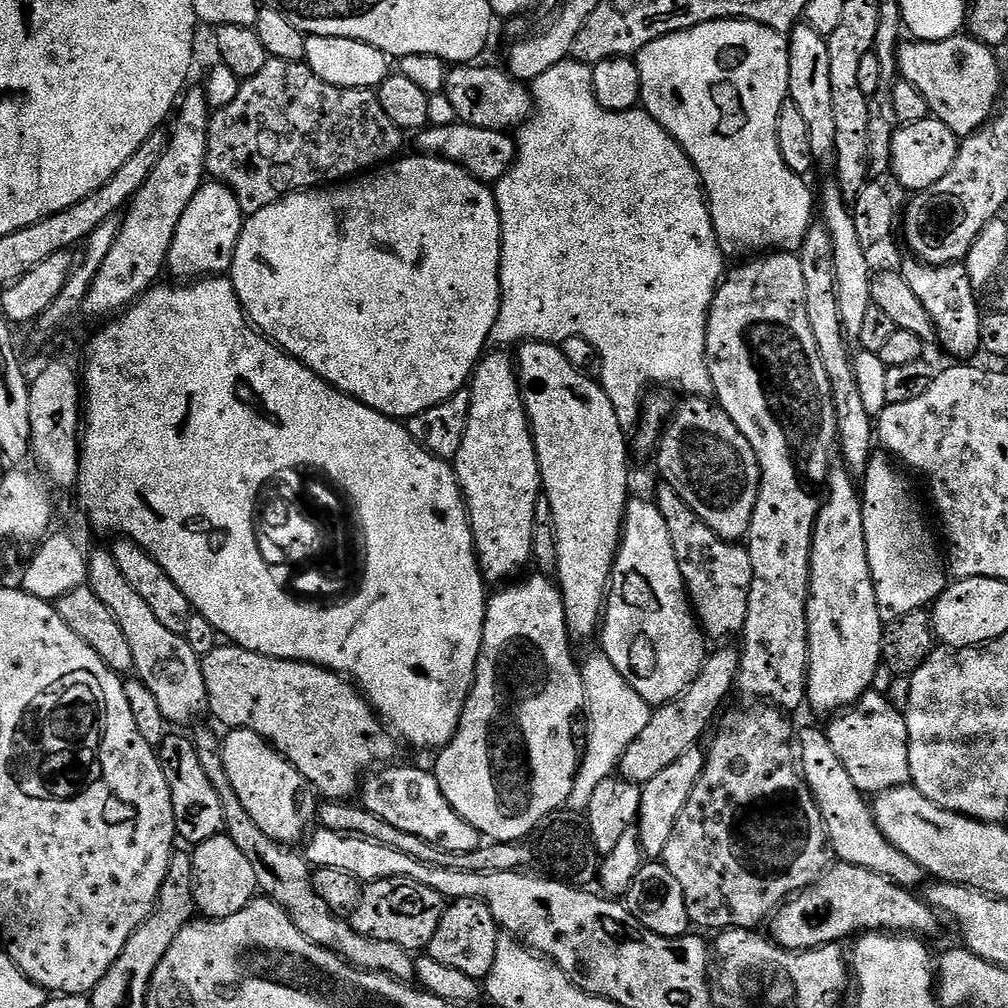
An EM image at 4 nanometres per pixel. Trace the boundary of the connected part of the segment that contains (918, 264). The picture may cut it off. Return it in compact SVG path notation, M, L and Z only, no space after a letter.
M908 258L904 265L899 265L898 271L910 290L914 290L918 302L922 302L922 306L928 311L935 343L940 343L952 356L972 356L981 351L982 308L976 305L978 292L972 287L963 263L926 264L922 260Z

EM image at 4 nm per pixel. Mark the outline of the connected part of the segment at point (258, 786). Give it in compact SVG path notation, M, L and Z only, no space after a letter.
M233 728L227 735L222 740L222 762L238 802L246 806L246 814L254 818L262 834L285 846L296 846L300 835L302 840L309 831L308 823L318 816L318 800L307 778L258 734Z

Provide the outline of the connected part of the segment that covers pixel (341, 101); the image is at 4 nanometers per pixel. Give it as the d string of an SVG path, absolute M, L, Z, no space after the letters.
M270 58L258 74L241 83L238 98L234 98L230 106L217 108L211 113L206 172L213 181L228 185L238 198L241 210L251 214L276 204L293 192L332 186L383 166L401 155L404 140L405 133L386 118L380 97L371 87L330 86L330 82L322 82L314 70L299 60Z

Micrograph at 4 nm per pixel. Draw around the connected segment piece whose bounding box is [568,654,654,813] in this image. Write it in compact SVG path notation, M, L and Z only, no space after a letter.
M603 654L592 656L588 661L583 661L584 673L584 698L586 701L586 724L588 720L588 744L583 745L580 767L576 770L576 781L568 799L571 811L583 813L588 807L590 797L598 782L609 779L617 771L622 754L626 754L626 746L646 730L646 722L650 722L654 708L647 704L614 670L614 662Z

